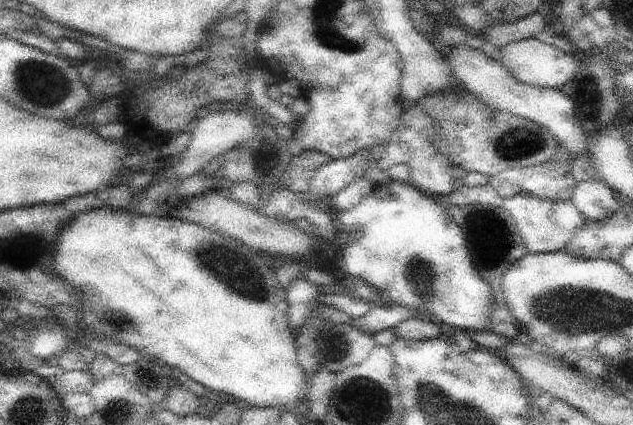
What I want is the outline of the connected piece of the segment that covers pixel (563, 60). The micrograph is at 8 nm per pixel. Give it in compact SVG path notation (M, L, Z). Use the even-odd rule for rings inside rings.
M527 38L505 45L501 49L501 62L505 69L521 83L540 88L558 88L575 77L579 72L579 65L583 57L569 55L556 46L546 44L537 38Z

